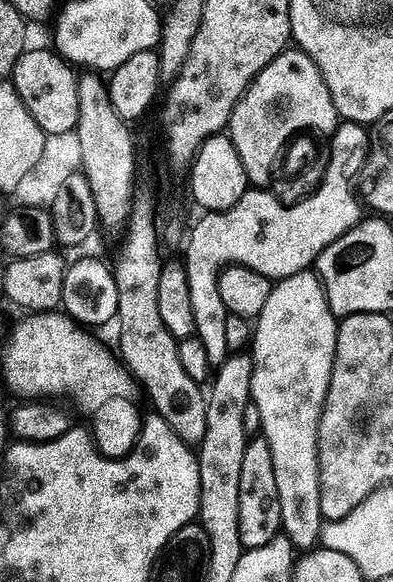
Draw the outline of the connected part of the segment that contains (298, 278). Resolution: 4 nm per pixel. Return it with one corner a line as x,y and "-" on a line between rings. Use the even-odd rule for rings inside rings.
313,270
302,271
287,279
279,278
277,282
271,286
268,301
256,320
258,328
254,331
254,368
250,398
253,410
258,410
258,419
262,422
261,434
270,446
274,480
278,490
278,513
282,521
281,534
290,539
292,546
299,552
310,553
319,546
324,524
318,430
336,361
340,319
329,307
322,282

